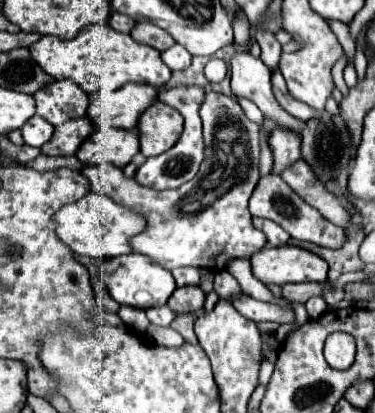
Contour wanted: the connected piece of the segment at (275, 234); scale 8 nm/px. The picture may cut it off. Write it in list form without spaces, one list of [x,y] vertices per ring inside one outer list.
[[[255,217],[255,219],[253,219],[253,225],[255,225],[259,231],[265,233],[267,241],[271,243],[271,247],[281,247],[281,245],[285,245],[285,243],[289,241],[289,233],[283,231],[277,223],[273,223],[273,221],[269,221],[269,219],[259,219],[259,217]]]

